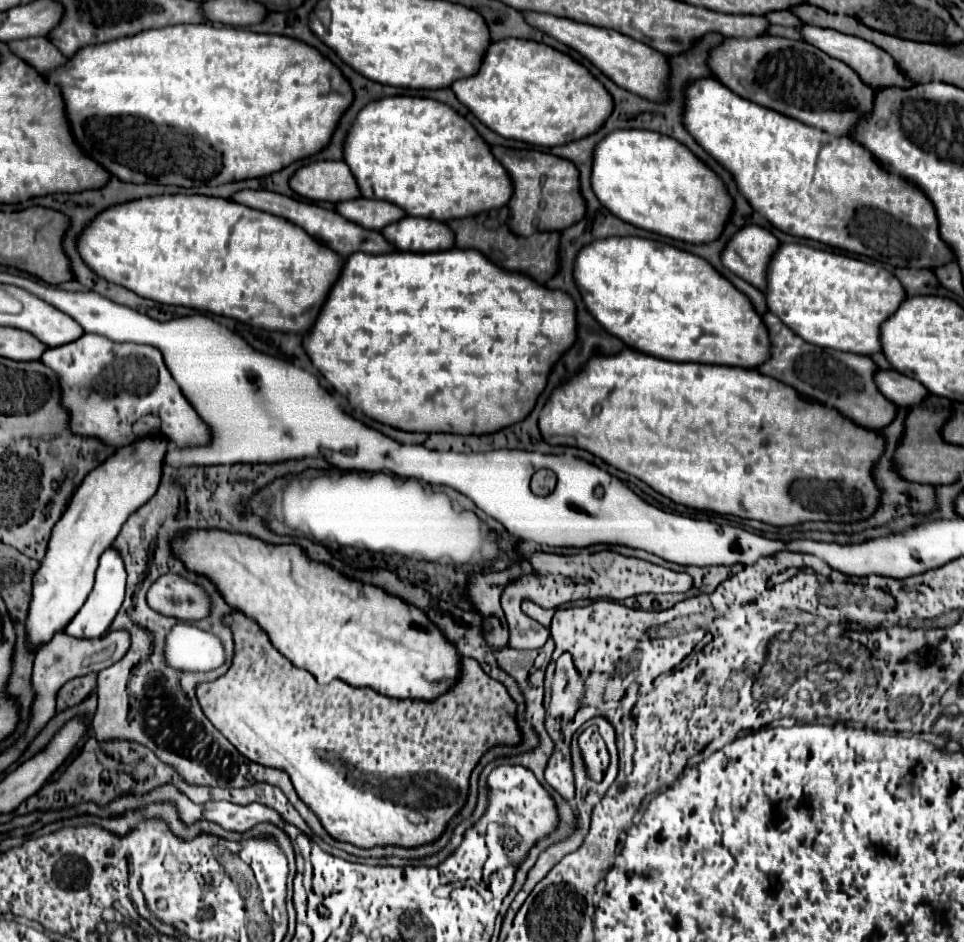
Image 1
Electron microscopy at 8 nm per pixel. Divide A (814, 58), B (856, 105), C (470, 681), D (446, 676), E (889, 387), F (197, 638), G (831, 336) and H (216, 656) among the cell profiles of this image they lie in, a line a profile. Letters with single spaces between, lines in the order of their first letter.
A B
C
D
E
F H
G

